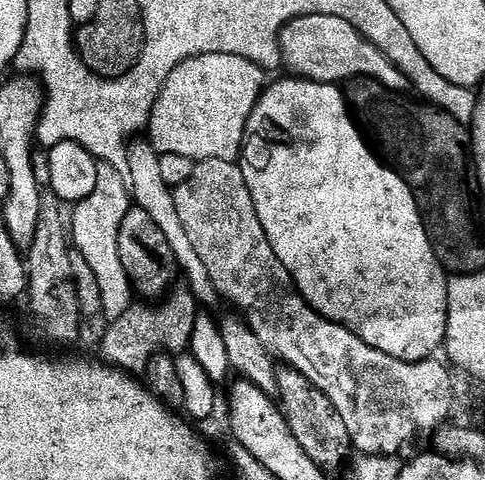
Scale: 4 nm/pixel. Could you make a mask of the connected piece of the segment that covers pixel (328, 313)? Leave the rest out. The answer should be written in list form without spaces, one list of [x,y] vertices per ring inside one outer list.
[[[300,76],[285,77],[289,78],[283,79],[282,82],[270,81],[262,90],[261,99],[255,104],[247,120],[245,144],[241,148],[239,159],[243,180],[247,180],[251,200],[255,200],[255,212],[259,216],[259,224],[263,224],[263,232],[267,232],[267,240],[275,256],[279,256],[279,260],[287,268],[287,272],[293,278],[293,285],[304,296],[305,303],[327,320],[359,336],[363,344],[371,344],[371,348],[379,348],[379,352],[387,352],[387,356],[395,356],[395,360],[408,362],[421,362],[424,358],[436,355],[445,340],[449,278],[445,267],[435,256],[433,244],[425,231],[421,210],[415,204],[415,196],[411,188],[407,188],[407,184],[397,175],[396,170],[386,165],[376,153],[373,155],[369,151],[370,143],[363,137],[342,91],[341,94],[337,91],[340,89],[329,84],[311,82]]]

